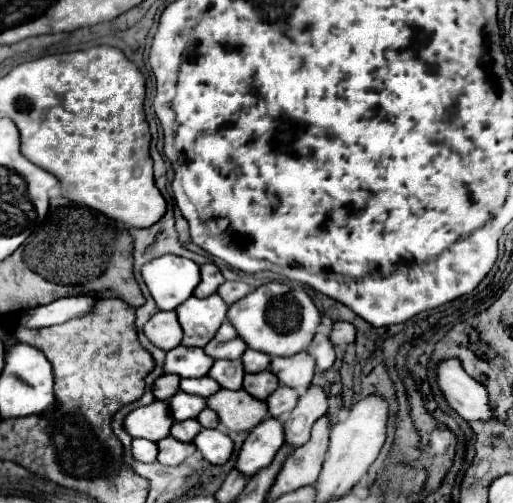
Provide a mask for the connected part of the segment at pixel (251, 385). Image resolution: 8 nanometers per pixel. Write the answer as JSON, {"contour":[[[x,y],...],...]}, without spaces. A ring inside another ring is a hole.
{"contour":[[[265,370],[259,374],[245,374],[245,380],[243,380],[243,388],[257,400],[267,400],[277,386],[279,386],[279,380],[271,370]]]}

